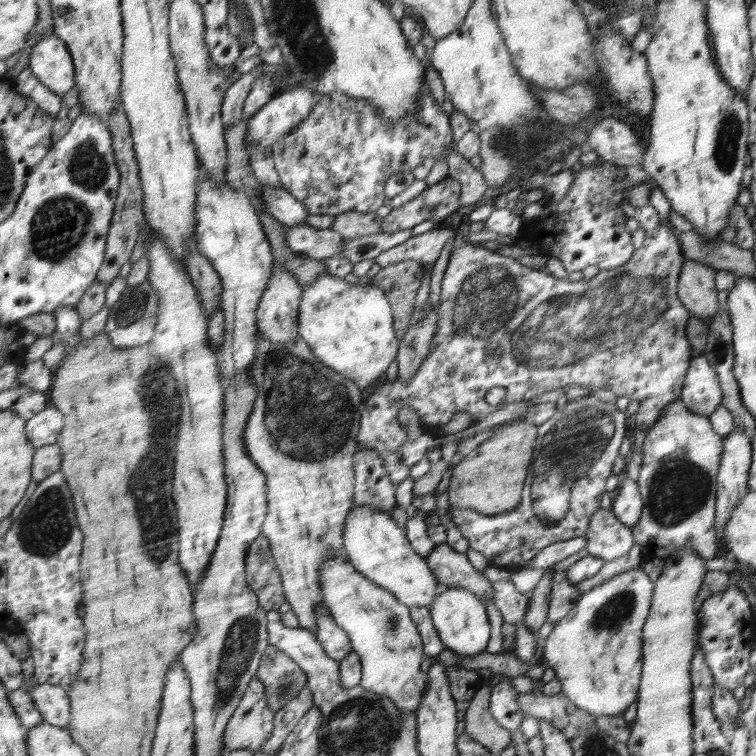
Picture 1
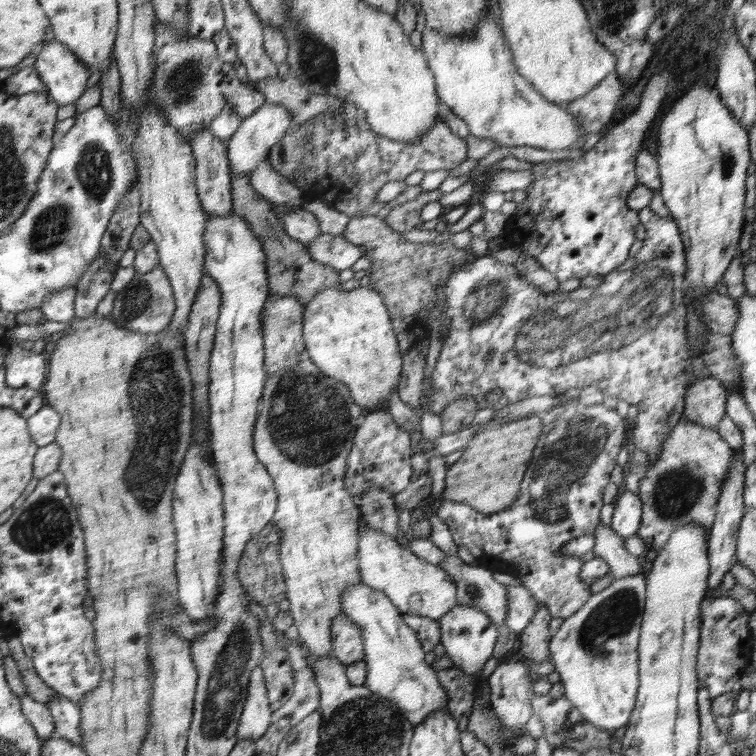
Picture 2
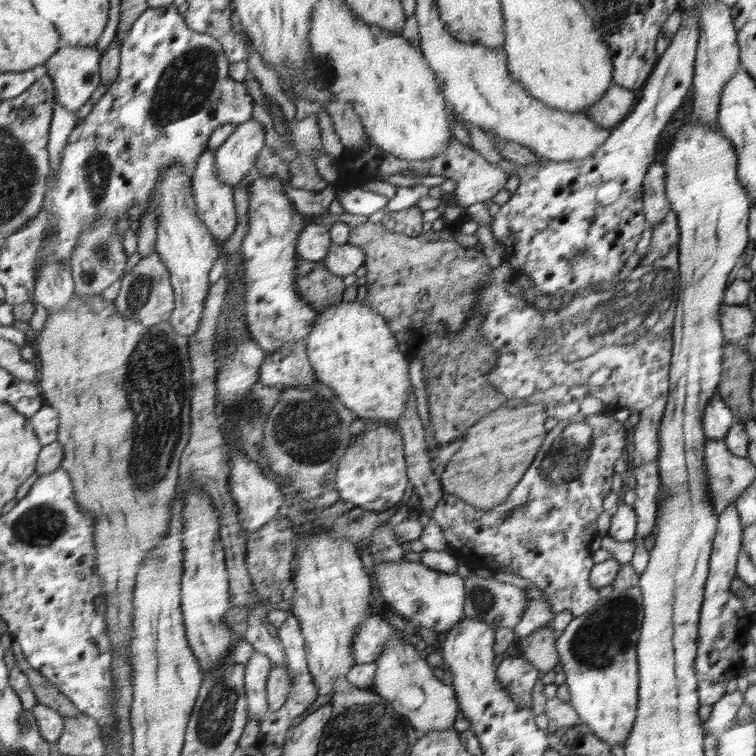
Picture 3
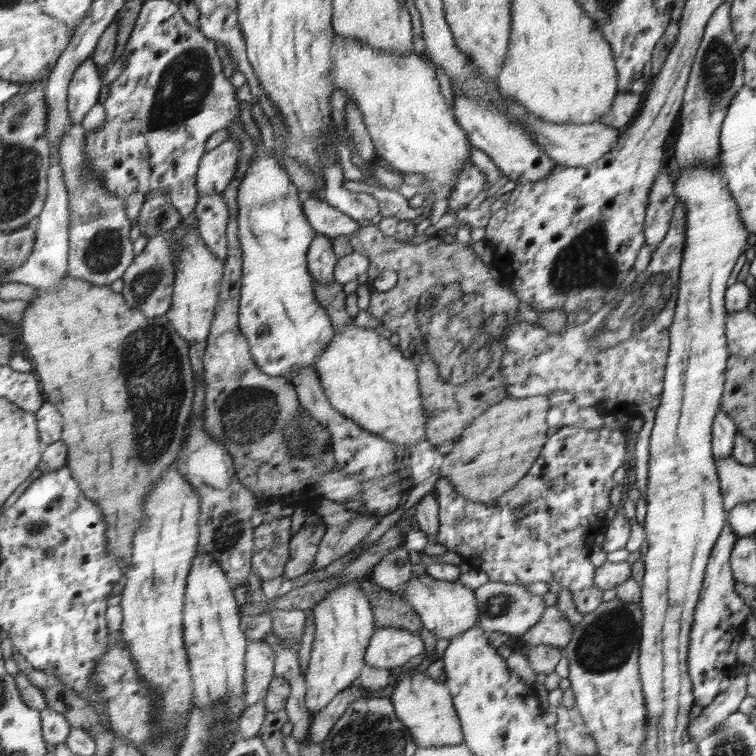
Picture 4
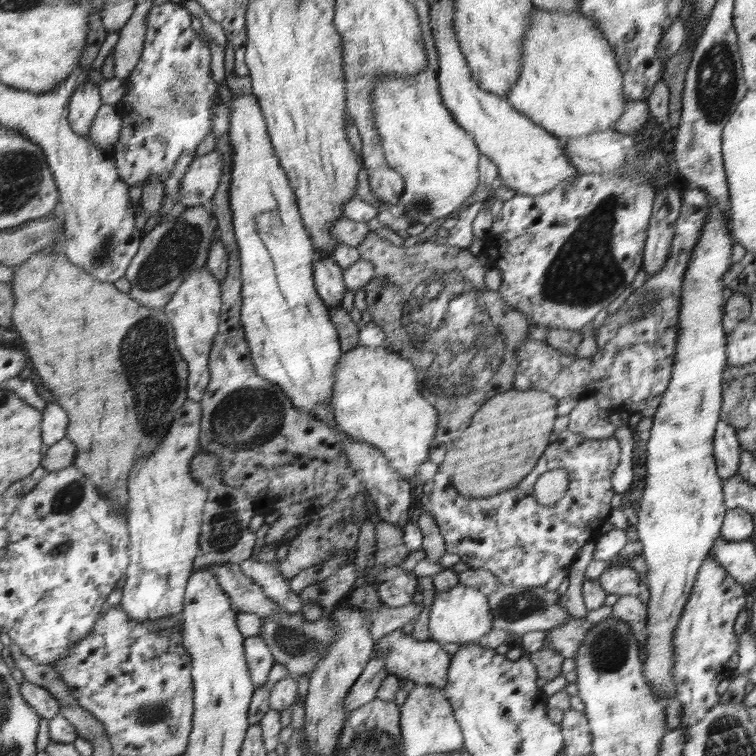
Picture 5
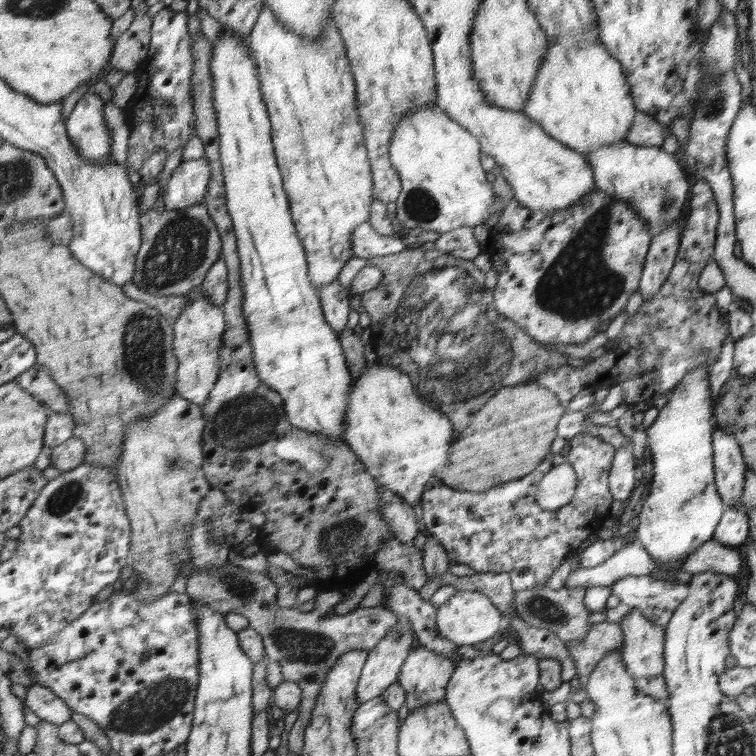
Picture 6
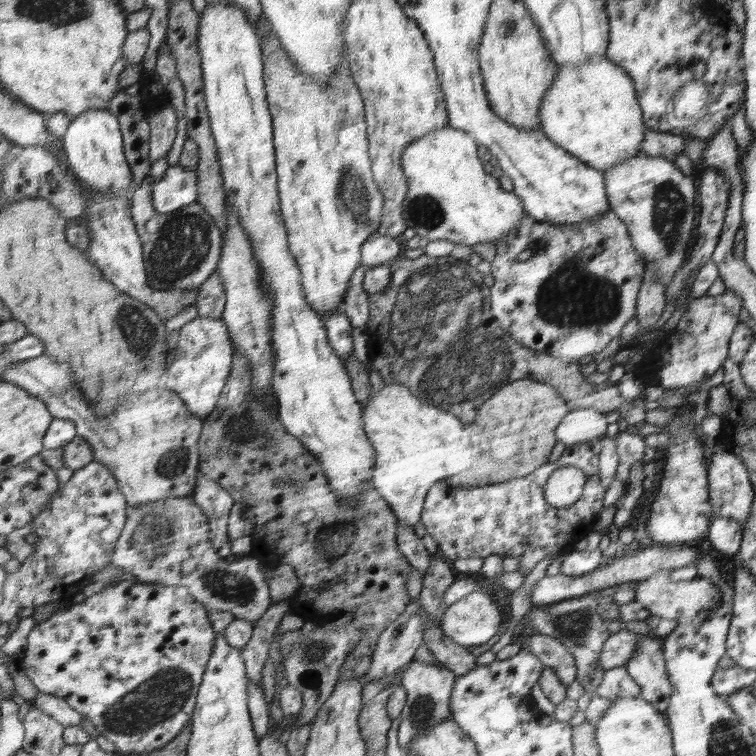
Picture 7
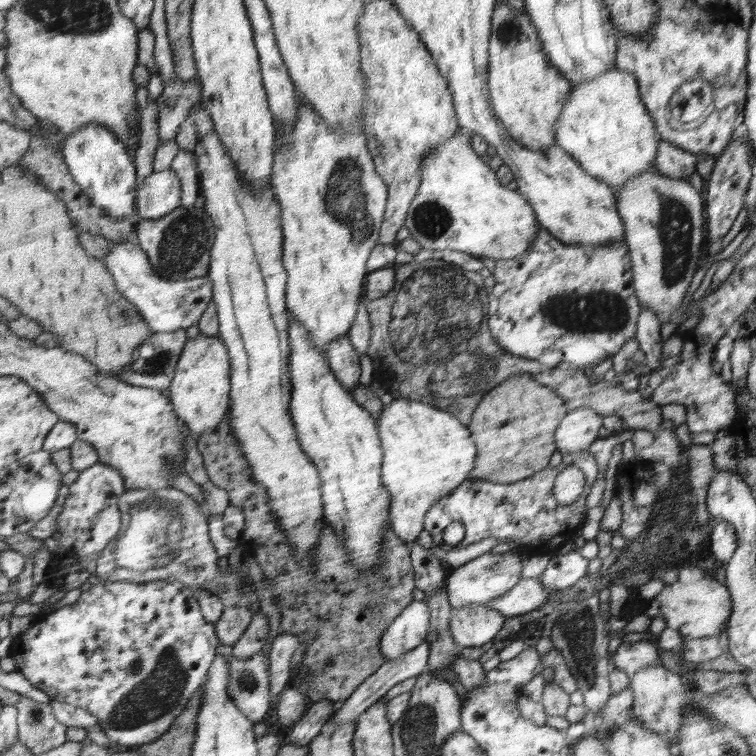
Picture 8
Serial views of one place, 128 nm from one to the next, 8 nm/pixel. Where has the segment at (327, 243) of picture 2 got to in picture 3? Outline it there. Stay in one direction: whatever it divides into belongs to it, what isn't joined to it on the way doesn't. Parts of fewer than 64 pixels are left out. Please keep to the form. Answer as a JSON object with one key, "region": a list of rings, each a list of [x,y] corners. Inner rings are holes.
{"region":[[[348,242],[342,245],[331,243],[323,265],[332,274],[343,277],[354,274],[357,268],[364,265],[369,258],[369,254],[366,254],[359,246]]]}

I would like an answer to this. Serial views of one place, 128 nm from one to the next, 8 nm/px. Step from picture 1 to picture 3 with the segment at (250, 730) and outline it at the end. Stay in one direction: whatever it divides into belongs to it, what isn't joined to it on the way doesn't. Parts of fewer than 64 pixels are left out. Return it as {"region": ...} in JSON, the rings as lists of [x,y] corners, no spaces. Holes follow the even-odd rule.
{"region":[[[254,652],[250,662],[247,663],[246,695],[249,718],[260,722],[266,718],[270,711],[267,700],[267,680],[272,669],[271,658],[264,652]]]}

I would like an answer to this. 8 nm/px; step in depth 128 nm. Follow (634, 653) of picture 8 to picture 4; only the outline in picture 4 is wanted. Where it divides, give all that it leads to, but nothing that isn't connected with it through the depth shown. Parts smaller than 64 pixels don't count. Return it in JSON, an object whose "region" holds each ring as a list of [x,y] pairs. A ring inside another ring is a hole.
{"region":[[[557,605],[548,606],[540,615],[536,624],[521,636],[529,645],[550,644],[560,649],[568,645],[568,639],[572,637],[573,625],[564,616]]]}

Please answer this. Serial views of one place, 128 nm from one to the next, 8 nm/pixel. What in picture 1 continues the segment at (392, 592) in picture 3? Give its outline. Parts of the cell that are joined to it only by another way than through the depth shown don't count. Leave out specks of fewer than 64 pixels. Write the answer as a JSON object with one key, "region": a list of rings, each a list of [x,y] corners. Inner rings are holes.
{"region":[[[357,504],[348,515],[345,526],[345,548],[355,567],[375,581],[380,587],[395,593],[396,599],[411,606],[432,606],[439,596],[440,584],[430,570],[425,557],[412,548],[404,530],[390,518],[388,513],[370,505]]]}

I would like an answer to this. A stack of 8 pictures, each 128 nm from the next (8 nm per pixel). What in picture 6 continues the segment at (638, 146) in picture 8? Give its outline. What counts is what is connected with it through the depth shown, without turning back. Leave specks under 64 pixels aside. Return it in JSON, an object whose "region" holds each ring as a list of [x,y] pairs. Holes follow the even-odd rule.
{"region":[[[563,36],[557,42],[548,40],[547,58],[540,67],[539,78],[532,87],[531,98],[523,113],[535,120],[552,137],[576,153],[590,156],[606,144],[626,142],[628,131],[635,126],[638,112],[630,94],[622,65],[612,58],[608,49],[599,41],[582,48]]]}

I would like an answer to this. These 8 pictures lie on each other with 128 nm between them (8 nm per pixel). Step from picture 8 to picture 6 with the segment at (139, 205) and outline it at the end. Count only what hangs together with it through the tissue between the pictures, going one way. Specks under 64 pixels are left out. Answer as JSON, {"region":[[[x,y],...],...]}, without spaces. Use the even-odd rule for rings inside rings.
{"region":[[[206,157],[182,161],[164,185],[165,210],[187,209],[203,203],[210,182],[211,163]]]}

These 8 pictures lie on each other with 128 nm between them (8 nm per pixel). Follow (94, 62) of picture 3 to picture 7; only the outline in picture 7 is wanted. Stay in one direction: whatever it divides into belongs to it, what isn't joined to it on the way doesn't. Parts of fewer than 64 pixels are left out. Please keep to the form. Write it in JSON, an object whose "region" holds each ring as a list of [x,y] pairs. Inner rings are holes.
{"region":[[[107,109],[84,111],[71,120],[62,140],[65,160],[73,176],[112,197],[128,194],[133,176],[123,154],[123,138],[115,113]]]}

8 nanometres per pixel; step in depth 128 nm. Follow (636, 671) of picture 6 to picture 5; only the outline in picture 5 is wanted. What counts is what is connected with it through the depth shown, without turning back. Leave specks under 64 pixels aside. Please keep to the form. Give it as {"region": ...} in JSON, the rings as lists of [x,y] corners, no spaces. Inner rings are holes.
{"region":[[[624,595],[620,596],[616,603],[612,605],[612,615],[629,622],[631,630],[636,634],[636,639],[640,639],[640,655],[646,658],[646,636],[643,632],[647,621],[647,605],[640,596]]]}

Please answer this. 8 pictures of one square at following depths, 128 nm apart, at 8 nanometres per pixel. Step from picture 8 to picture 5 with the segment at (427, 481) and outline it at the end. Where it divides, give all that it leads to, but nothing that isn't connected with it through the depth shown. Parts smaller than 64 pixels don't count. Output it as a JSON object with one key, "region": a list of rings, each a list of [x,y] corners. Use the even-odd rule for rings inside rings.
{"region":[[[358,343],[336,364],[331,406],[341,432],[350,435],[354,441],[366,441],[382,450],[382,455],[388,458],[388,465],[415,486],[413,477],[419,474],[424,459],[428,459],[432,451],[438,414],[424,396],[420,381],[416,382],[412,364],[385,346],[366,348]]]}

